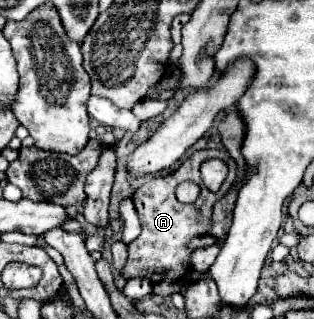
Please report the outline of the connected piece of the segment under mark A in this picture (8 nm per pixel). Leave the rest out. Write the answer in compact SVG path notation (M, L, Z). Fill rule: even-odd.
M196 150L176 172L172 172L168 176L152 178L146 184L142 184L140 188L136 188L136 192L132 194L132 202L136 206L136 212L138 212L138 218L140 218L140 224L142 224L142 232L136 240L132 240L128 244L128 260L126 260L126 264L120 272L126 280L142 276L142 278L148 278L152 284L158 284L158 282L164 282L164 280L180 282L182 278L186 278L190 274L192 250L188 248L188 244L194 238L208 234L208 230L212 228L212 208L230 188L230 166L236 166L236 164L234 164L234 160L230 158L228 152ZM208 158L220 158L228 164L228 178L224 180L222 188L216 194L206 190L206 186L200 180L200 172L198 172L200 164ZM184 180L196 182L200 186L200 196L194 204L182 204L182 202L178 202L178 198L174 194L176 186Z

